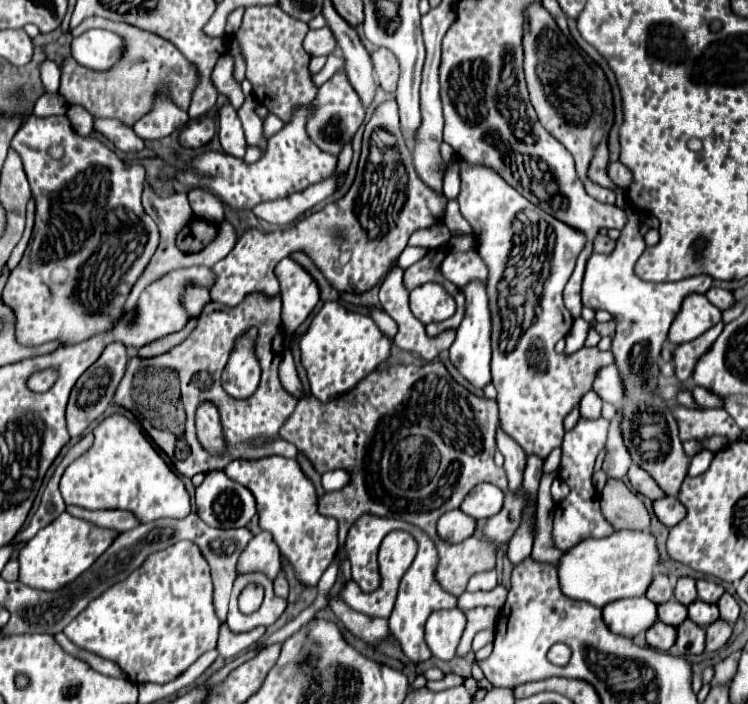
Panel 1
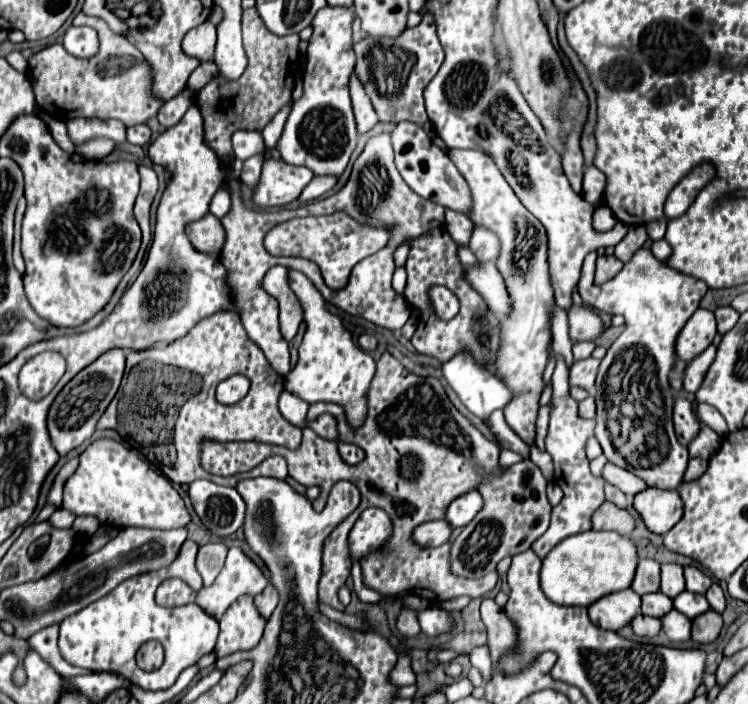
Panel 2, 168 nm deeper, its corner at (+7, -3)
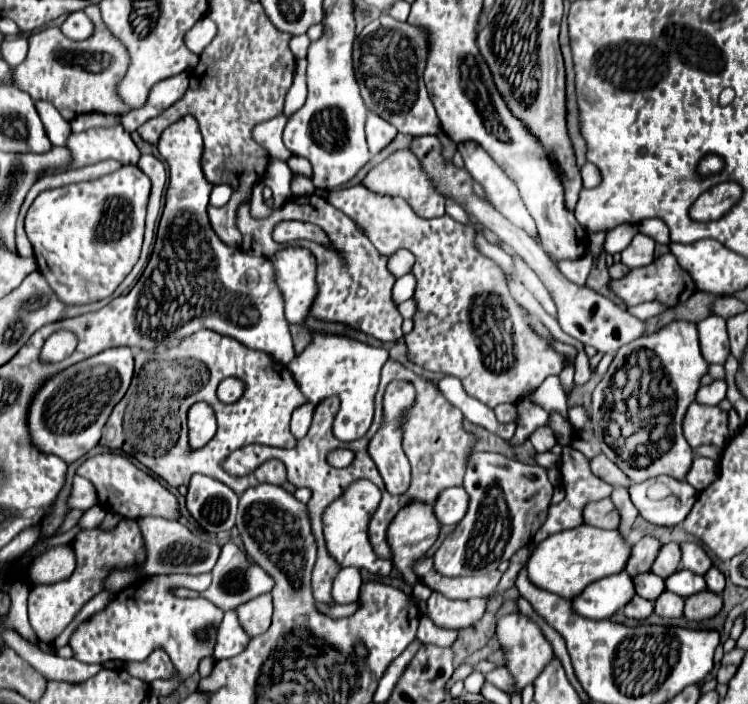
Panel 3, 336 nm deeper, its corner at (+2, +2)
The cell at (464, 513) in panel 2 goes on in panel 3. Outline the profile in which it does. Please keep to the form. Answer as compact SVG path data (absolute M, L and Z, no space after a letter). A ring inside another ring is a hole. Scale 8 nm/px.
M451 487L439 493L433 503L433 513L441 525L455 525L467 511L467 493L463 487Z

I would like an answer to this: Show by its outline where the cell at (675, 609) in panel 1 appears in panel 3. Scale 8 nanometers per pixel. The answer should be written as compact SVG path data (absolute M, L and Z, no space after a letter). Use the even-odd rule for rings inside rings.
M639 573L633 577L633 583L635 583L635 593L649 599L649 601L657 599L665 591L663 579L659 579L653 573Z

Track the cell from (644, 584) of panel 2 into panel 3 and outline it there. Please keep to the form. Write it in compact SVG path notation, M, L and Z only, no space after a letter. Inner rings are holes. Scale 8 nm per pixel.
M645 535L641 541L637 541L631 547L631 555L627 559L625 571L631 577L635 577L637 573L643 573L643 571L651 571L651 563L653 563L655 555L659 553L659 547L661 547L661 543L655 537Z

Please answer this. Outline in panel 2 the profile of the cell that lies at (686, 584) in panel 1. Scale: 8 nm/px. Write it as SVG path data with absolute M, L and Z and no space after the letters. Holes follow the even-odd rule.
M664 564L662 566L662 584L660 590L670 596L676 598L680 592L686 590L684 584L684 568L682 566L674 566L674 564Z

